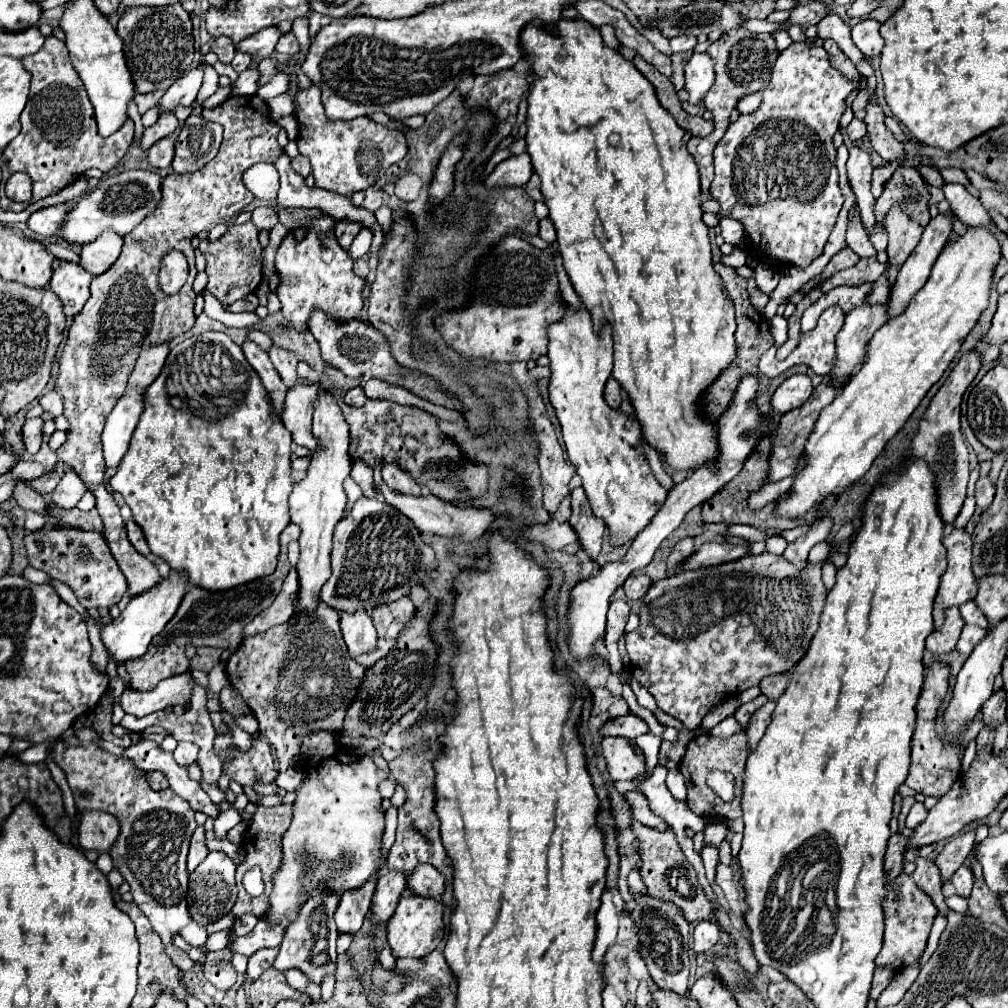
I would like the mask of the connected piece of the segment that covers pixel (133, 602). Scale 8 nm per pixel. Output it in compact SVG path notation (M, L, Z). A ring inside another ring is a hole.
M171 570L167 578L161 578L161 584L155 584L155 588L151 588L151 592L145 592L143 596L129 598L121 616L115 618L111 624L107 624L101 630L101 640L107 648L107 652L117 662L125 662L125 660L133 660L133 658L143 656L147 652L151 638L157 636L165 628L165 624L173 618L173 614L177 612L183 596L187 592L187 586L189 586L187 574Z

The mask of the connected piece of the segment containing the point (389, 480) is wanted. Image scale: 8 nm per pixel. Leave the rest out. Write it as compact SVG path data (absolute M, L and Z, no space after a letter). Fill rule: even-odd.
M391 464L389 466L383 466L381 474L383 474L383 480L385 480L385 484L389 488L395 488L397 492L407 492L411 496L421 496L419 484L415 484L415 480L411 480L409 474L399 472L397 466L391 466Z

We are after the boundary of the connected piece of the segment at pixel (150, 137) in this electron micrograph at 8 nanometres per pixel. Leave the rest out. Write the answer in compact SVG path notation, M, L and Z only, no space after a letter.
M165 112L165 114L161 114L159 120L157 120L151 128L145 130L143 140L141 140L141 150L147 152L157 140L161 140L161 138L169 136L173 130L177 130L177 126L179 126L179 120L175 118L173 112Z

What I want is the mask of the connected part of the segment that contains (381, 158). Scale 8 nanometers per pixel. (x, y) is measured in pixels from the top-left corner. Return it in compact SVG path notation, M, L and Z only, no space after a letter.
M317 86L299 90L299 152L309 158L315 186L331 190L343 196L351 196L357 190L367 190L385 170L403 160L407 154L405 134L393 128L385 128L371 118L355 118L349 122L329 122L321 104L321 92Z

